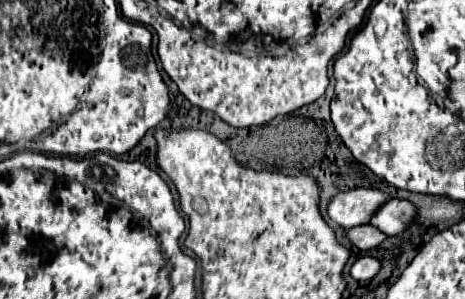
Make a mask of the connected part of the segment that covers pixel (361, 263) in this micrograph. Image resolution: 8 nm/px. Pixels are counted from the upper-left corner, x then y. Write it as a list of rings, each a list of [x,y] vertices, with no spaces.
[[[360,256],[354,262],[354,266],[350,268],[350,276],[354,280],[370,280],[370,278],[374,278],[378,274],[378,270],[380,270],[380,262],[376,258]]]

